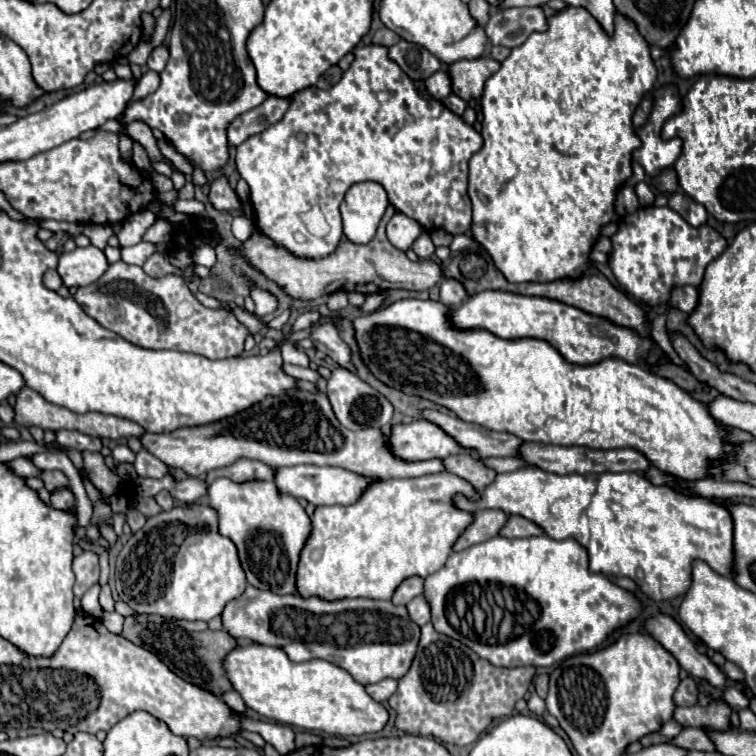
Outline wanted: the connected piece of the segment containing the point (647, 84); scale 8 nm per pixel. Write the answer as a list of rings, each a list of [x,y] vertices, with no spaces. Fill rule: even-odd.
[[[568,7],[566,11],[558,11],[548,19],[548,31],[532,33],[526,43],[512,49],[508,59],[502,63],[500,71],[494,73],[486,85],[482,95],[482,137],[484,145],[470,159],[470,177],[468,177],[468,197],[472,201],[472,239],[478,241],[494,261],[494,267],[506,277],[510,283],[552,283],[560,281],[560,277],[576,277],[576,273],[586,273],[592,265],[590,253],[594,243],[600,237],[604,225],[618,223],[616,209],[612,209],[612,201],[616,201],[616,189],[628,181],[632,175],[632,154],[640,145],[638,135],[632,129],[632,113],[640,105],[644,95],[654,87],[657,70],[650,57],[648,43],[638,35],[632,21],[622,15],[616,15],[616,31],[612,37],[598,25],[598,21],[582,7]]]

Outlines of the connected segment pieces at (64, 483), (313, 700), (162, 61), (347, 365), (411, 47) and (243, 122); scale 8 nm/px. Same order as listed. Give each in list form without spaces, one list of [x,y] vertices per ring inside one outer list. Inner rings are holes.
[[[40,471],[40,479],[44,481],[44,487],[54,493],[60,489],[70,489],[68,477],[62,471]]]
[[[240,645],[226,655],[228,679],[242,695],[244,703],[268,721],[296,725],[308,731],[324,731],[338,737],[360,737],[378,733],[388,723],[388,709],[368,697],[364,685],[322,659],[294,663],[282,649],[268,645]]]
[[[158,45],[158,47],[154,47],[152,49],[152,53],[150,53],[150,57],[148,57],[148,67],[152,69],[152,71],[162,71],[164,67],[166,67],[166,63],[168,63],[168,47],[164,47],[164,45]]]
[[[322,325],[322,327],[318,327],[318,329],[310,335],[310,339],[314,341],[316,349],[324,351],[324,353],[326,353],[332,361],[336,361],[340,367],[356,373],[356,367],[354,367],[354,363],[352,363],[352,359],[350,359],[350,347],[340,339],[340,335],[336,333],[334,325]]]
[[[398,41],[396,45],[392,45],[390,59],[394,59],[410,79],[426,79],[442,69],[442,61],[436,55],[410,41]]]
[[[268,97],[256,109],[250,109],[248,113],[242,113],[240,117],[236,117],[228,127],[228,145],[238,147],[248,137],[262,133],[264,129],[268,129],[270,125],[280,121],[288,109],[288,103],[290,103],[288,99]]]

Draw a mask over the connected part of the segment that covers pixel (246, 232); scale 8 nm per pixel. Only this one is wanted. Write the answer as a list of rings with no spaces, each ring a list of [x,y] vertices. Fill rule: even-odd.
[[[238,216],[233,219],[232,233],[240,241],[245,242],[254,230],[254,224],[244,216]]]

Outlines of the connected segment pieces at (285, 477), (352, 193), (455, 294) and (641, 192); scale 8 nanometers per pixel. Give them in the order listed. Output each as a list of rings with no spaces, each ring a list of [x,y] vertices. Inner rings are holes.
[[[296,465],[296,467],[280,467],[276,469],[276,485],[282,493],[288,493],[296,499],[306,499],[312,505],[352,505],[360,499],[360,493],[376,481],[374,477],[356,477],[356,473],[348,473],[348,469],[336,467],[318,467],[318,465]]]
[[[372,181],[352,185],[340,205],[344,235],[356,245],[366,245],[372,241],[388,205],[390,201],[382,185]]]
[[[444,279],[440,285],[440,301],[448,307],[456,307],[460,305],[464,299],[468,297],[464,285],[456,279]]]
[[[639,182],[634,189],[642,206],[647,207],[653,205],[655,196],[646,182]]]

